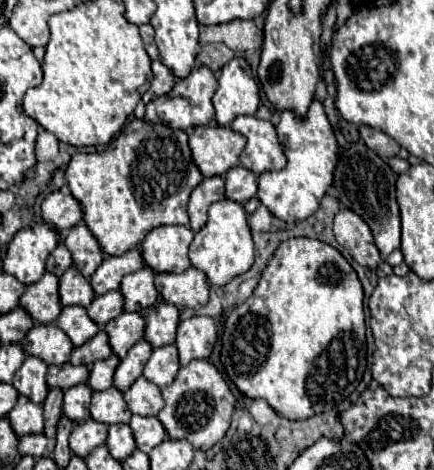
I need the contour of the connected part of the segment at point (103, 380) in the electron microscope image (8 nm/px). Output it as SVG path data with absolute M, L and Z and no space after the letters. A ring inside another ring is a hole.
M110 355L110 357L104 359L104 361L96 361L96 363L92 365L88 385L90 385L94 391L102 391L102 389L112 387L112 379L114 379L114 371L116 371L118 363L120 363L118 355Z

